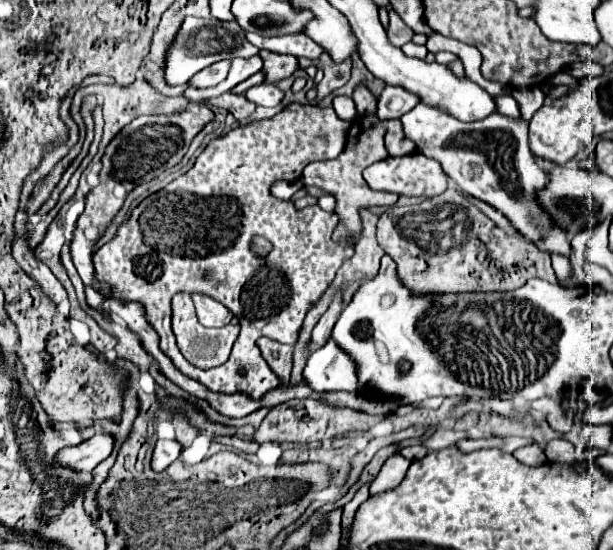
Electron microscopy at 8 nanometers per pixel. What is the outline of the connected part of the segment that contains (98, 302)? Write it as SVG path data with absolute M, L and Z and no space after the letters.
M84 285L84 293L86 293L86 303L92 307L92 309L96 309L96 311L100 311L102 315L106 315L106 311L104 311L104 295L102 293L98 293L96 289L92 289L90 285Z

